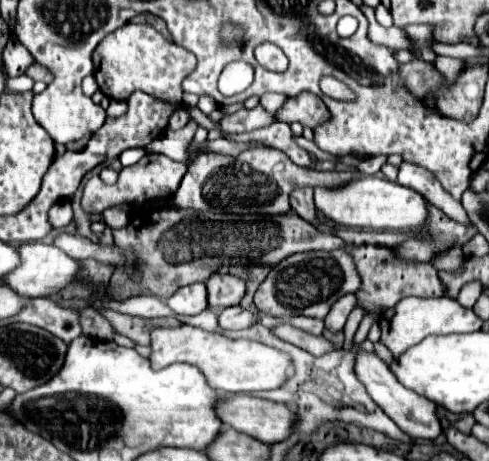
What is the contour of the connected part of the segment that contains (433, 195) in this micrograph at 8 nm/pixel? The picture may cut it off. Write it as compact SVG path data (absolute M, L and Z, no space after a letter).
M402 162L400 164L400 172L398 172L398 184L414 188L416 192L422 192L422 196L426 196L426 200L430 200L432 206L440 208L446 216L450 216L456 222L462 224L470 224L466 210L462 208L460 200L454 200L442 186L440 182L434 178L434 174L422 166L416 166L412 162Z

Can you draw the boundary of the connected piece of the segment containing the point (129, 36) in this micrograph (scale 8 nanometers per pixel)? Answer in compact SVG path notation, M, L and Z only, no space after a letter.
M124 24L108 34L94 50L94 78L100 90L114 100L128 100L134 90L142 90L158 100L182 102L182 80L194 72L196 56L186 48L168 42L160 32L148 24Z

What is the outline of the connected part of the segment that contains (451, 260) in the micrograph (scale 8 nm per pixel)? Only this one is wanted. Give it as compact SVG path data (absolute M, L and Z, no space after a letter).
M452 246L440 254L436 254L436 258L432 260L432 266L436 270L458 270L464 262L464 254L460 246Z

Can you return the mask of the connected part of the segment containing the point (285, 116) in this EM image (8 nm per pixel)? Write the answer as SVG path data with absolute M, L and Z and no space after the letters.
M302 92L294 98L288 98L286 104L278 110L278 120L292 124L292 122L300 122L302 126L308 128L316 128L318 124L326 122L326 116L330 116L326 104L308 92Z

